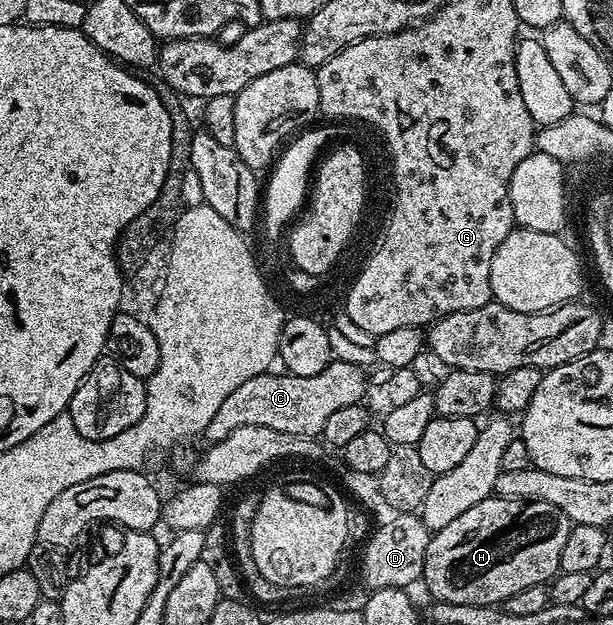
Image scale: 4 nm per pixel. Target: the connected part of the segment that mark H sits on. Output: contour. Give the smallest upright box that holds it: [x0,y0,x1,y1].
[423,496,571,606]

